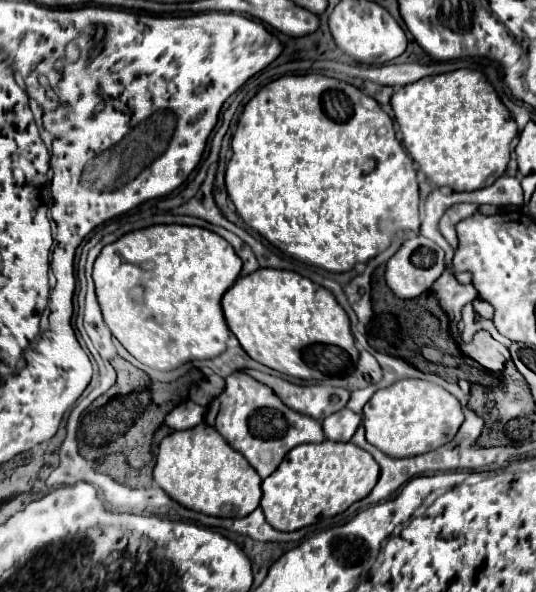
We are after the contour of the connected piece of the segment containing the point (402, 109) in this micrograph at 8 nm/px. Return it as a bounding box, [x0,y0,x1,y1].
[391,70,517,192]

